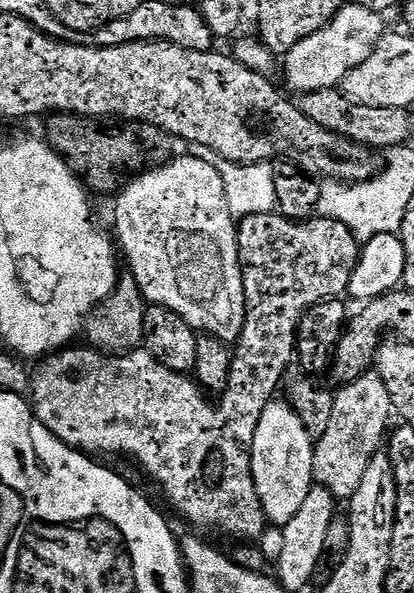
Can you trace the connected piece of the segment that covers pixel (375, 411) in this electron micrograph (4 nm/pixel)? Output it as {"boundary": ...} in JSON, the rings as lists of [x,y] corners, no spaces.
{"boundary":[[[368,371],[357,380],[350,381],[338,392],[334,394],[335,401],[329,427],[314,442],[313,467],[315,481],[320,486],[329,490],[336,499],[350,499],[357,491],[358,484],[365,475],[365,469],[375,453],[380,452],[388,436],[387,420],[393,417],[393,410],[389,391],[385,391],[385,383],[381,383],[374,371]]]}

